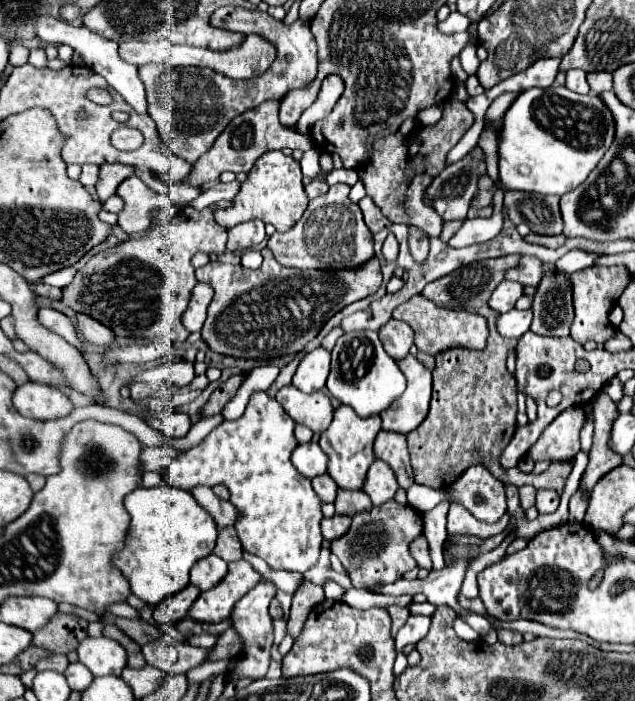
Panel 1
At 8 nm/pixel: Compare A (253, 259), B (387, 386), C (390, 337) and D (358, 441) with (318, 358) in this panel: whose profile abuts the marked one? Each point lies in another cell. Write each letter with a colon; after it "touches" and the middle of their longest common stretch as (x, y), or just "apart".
A: apart
B: touches (328, 371)
C: apart
D: apart

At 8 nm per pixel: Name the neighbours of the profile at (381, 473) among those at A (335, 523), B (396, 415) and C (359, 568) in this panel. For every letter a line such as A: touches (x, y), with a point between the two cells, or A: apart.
A: apart
B: apart
C: touches (383, 503)

